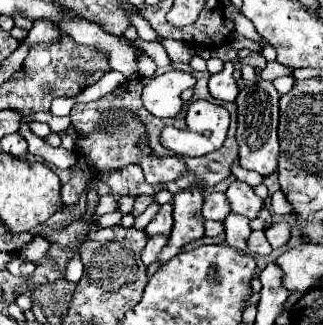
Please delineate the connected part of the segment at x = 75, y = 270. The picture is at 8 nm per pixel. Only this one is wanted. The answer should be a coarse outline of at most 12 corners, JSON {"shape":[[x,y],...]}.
{"shape":[[80,257],[68,261],[66,279],[78,283],[82,277]]}

